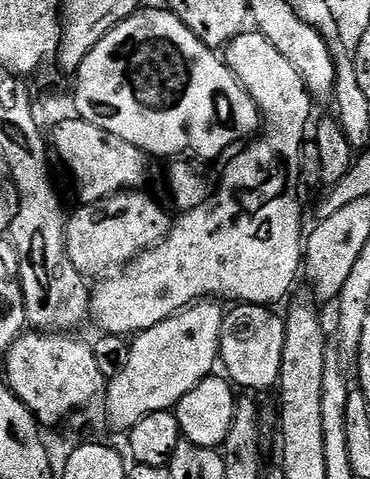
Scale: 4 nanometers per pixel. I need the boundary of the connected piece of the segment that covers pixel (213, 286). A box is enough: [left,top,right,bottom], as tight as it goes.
[90,32,314,334]

